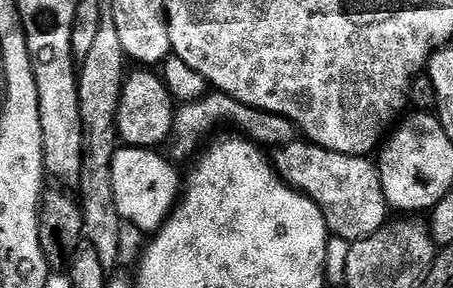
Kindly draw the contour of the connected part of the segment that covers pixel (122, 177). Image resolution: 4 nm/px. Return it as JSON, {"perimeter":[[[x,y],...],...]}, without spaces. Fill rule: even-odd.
{"perimeter":[[[119,148],[112,160],[112,188],[114,189],[114,203],[118,209],[118,216],[123,223],[135,226],[138,230],[150,230],[154,232],[161,227],[180,201],[180,174],[174,171],[175,163],[170,158],[158,155],[154,148]],[[138,182],[138,202],[130,202],[134,198],[134,185]]]}

